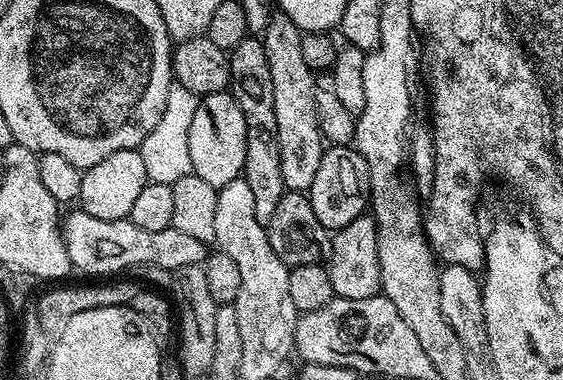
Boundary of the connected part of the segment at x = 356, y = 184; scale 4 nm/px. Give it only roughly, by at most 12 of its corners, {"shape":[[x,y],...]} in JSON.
{"shape":[[353,145],[323,153],[307,192],[332,233],[366,214],[367,161]]}

